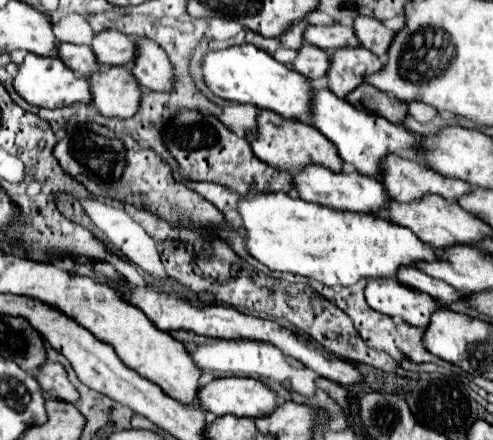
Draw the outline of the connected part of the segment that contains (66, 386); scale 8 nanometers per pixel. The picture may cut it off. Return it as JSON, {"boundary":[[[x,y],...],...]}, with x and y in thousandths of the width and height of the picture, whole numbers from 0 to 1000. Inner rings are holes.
{"boundary":[[[93,823],[85,836],[77,836],[73,864],[77,864],[85,895],[93,905],[114,905],[114,909],[130,909],[130,914],[154,914],[158,909],[158,891],[142,873],[138,850],[134,850],[126,827]]]}

